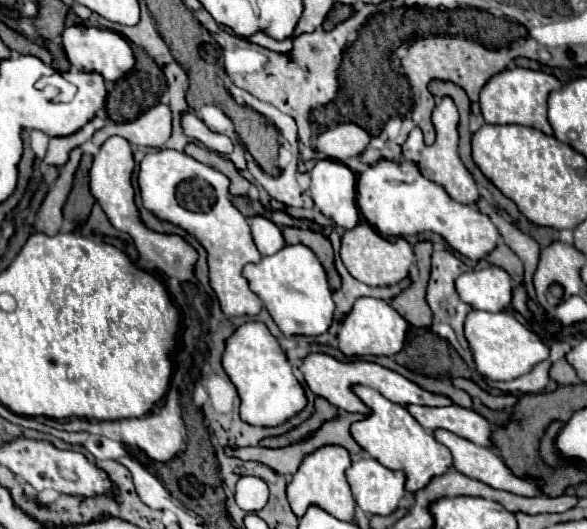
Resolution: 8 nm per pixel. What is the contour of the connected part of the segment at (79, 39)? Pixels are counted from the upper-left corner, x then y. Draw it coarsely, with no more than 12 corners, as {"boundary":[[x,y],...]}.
{"boundary":[[73,24],[61,42],[69,62],[115,82],[135,64],[111,30]]}

